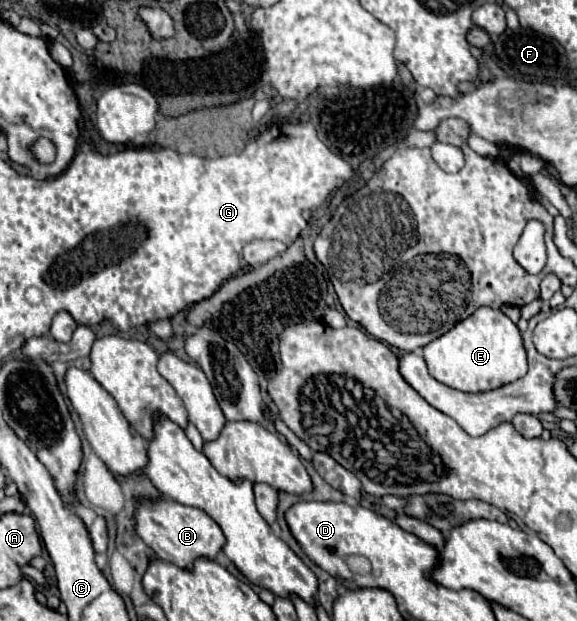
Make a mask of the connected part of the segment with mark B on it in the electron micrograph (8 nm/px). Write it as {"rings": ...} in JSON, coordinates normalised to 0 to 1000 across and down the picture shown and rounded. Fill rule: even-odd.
{"rings":[[[279,802],[272,808],[258,805],[248,808],[234,834],[237,834],[237,860],[269,886],[269,892],[282,905],[300,905],[317,918],[324,918],[341,899],[376,902],[380,889],[390,879],[390,860],[369,834],[362,834],[345,818],[317,815],[310,808],[296,808],[293,802]]]}

